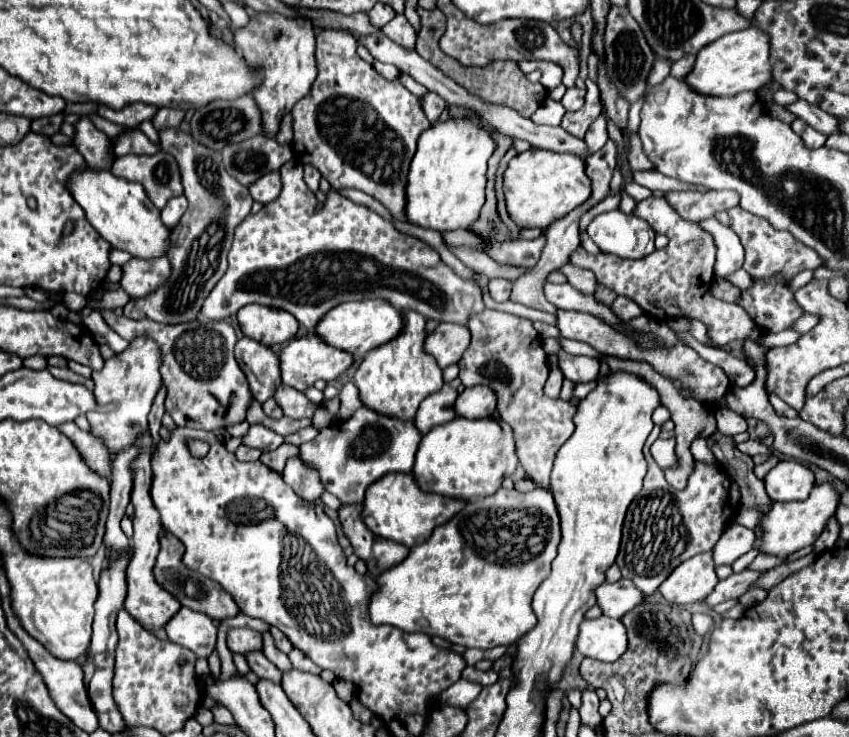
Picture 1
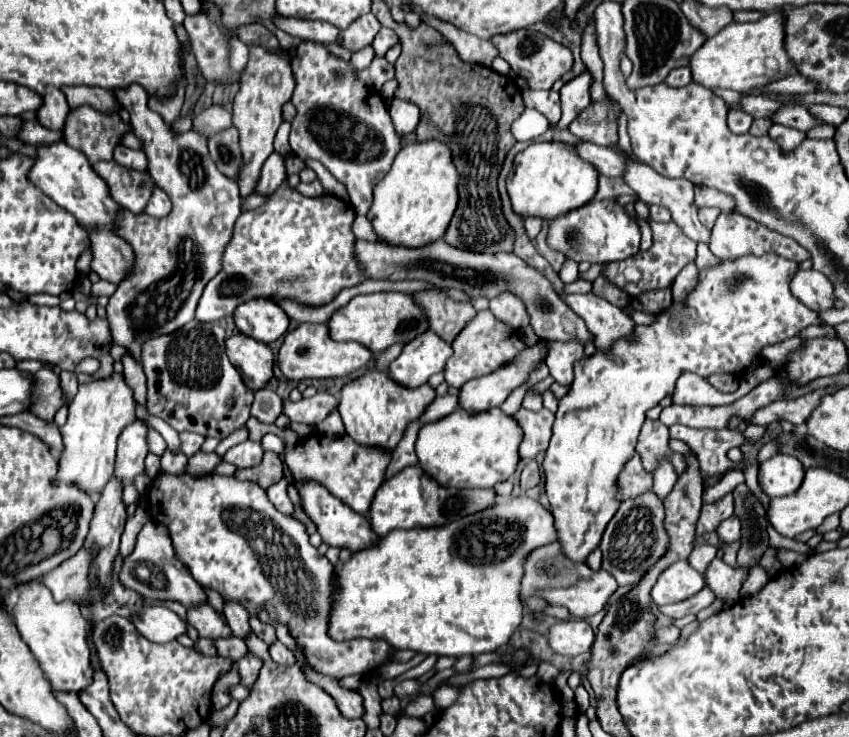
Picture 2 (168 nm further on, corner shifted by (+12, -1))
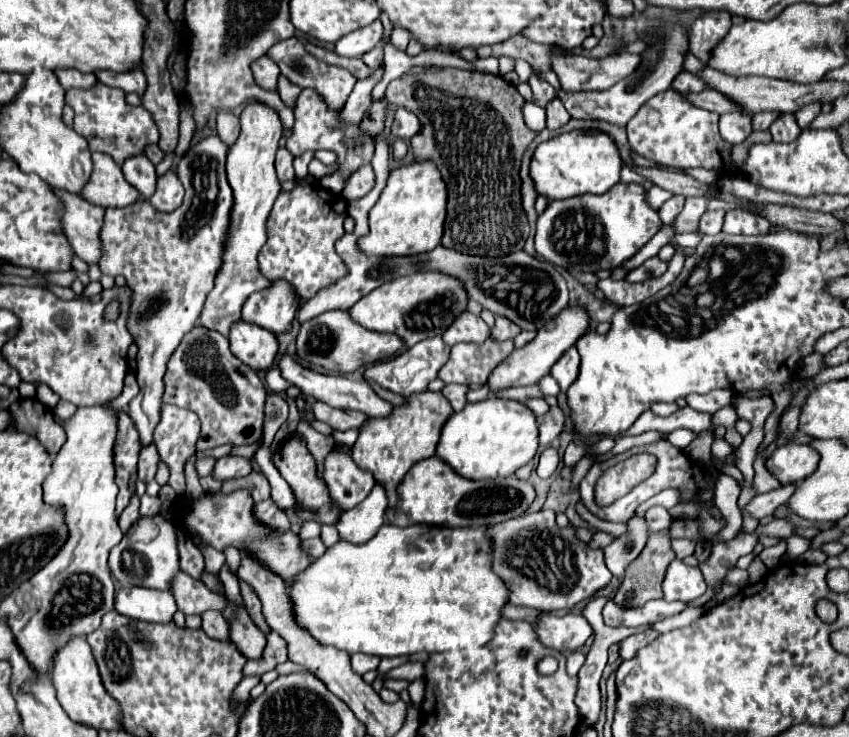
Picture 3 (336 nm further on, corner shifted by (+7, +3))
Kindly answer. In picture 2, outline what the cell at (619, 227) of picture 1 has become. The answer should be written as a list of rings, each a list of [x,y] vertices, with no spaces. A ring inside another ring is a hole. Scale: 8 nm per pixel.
[[[600,200],[556,218],[550,226],[550,240],[564,256],[576,262],[588,260],[590,264],[602,264],[634,256],[640,248],[640,228],[614,200]]]

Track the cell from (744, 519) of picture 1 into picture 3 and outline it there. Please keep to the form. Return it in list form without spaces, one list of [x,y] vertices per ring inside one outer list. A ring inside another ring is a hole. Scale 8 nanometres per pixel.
[[[673,560],[669,564],[665,582],[663,582],[663,592],[665,600],[681,600],[689,602],[705,594],[705,580],[699,568],[687,566],[679,560]]]

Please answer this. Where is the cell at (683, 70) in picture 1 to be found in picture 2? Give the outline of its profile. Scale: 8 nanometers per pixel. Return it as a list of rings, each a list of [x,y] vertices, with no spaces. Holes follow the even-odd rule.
[[[680,66],[680,68],[672,70],[664,82],[666,82],[668,86],[678,88],[678,86],[686,86],[686,84],[690,84],[690,80],[692,80],[690,68],[688,68],[688,66]]]

